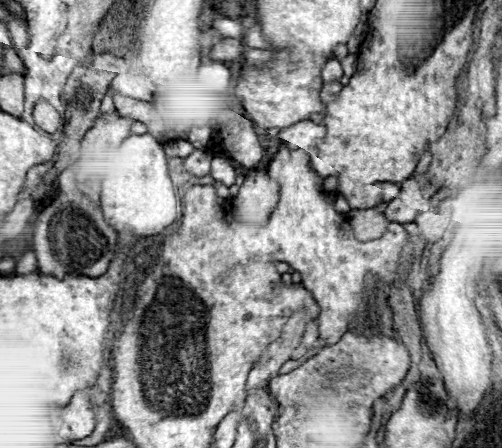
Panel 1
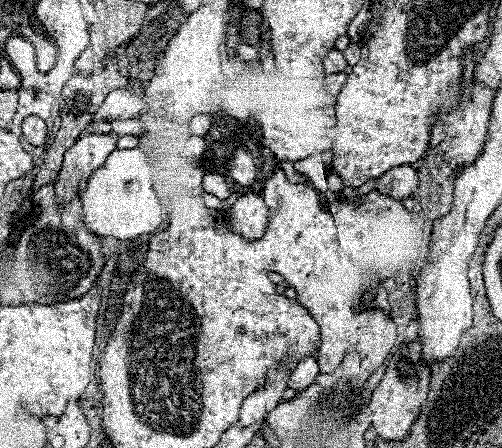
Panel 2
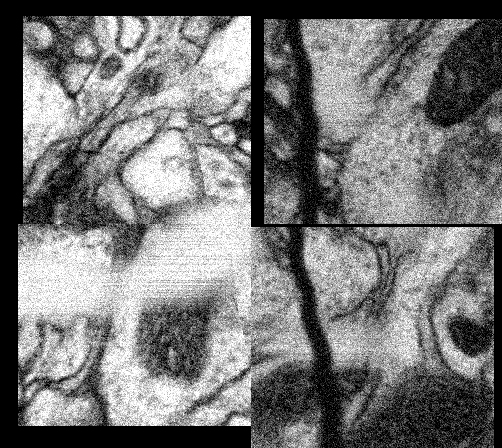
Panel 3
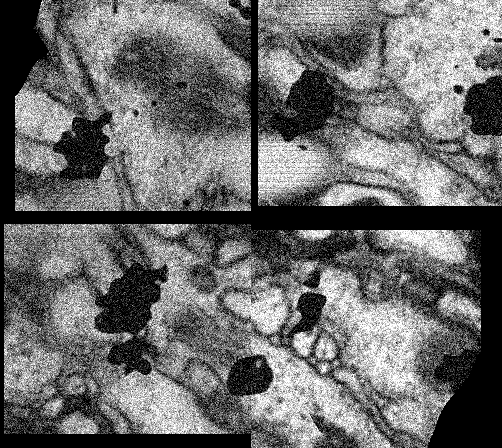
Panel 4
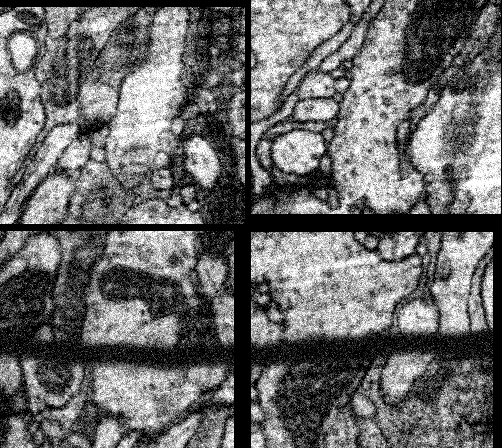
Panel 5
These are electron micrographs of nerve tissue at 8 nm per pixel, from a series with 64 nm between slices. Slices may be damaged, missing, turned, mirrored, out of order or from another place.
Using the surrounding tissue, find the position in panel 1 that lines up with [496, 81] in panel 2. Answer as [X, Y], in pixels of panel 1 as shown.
[481, 100]

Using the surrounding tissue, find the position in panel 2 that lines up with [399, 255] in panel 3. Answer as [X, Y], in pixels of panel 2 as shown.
[432, 202]

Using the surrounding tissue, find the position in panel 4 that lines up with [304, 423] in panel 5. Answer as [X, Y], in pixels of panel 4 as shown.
[54, 190]

